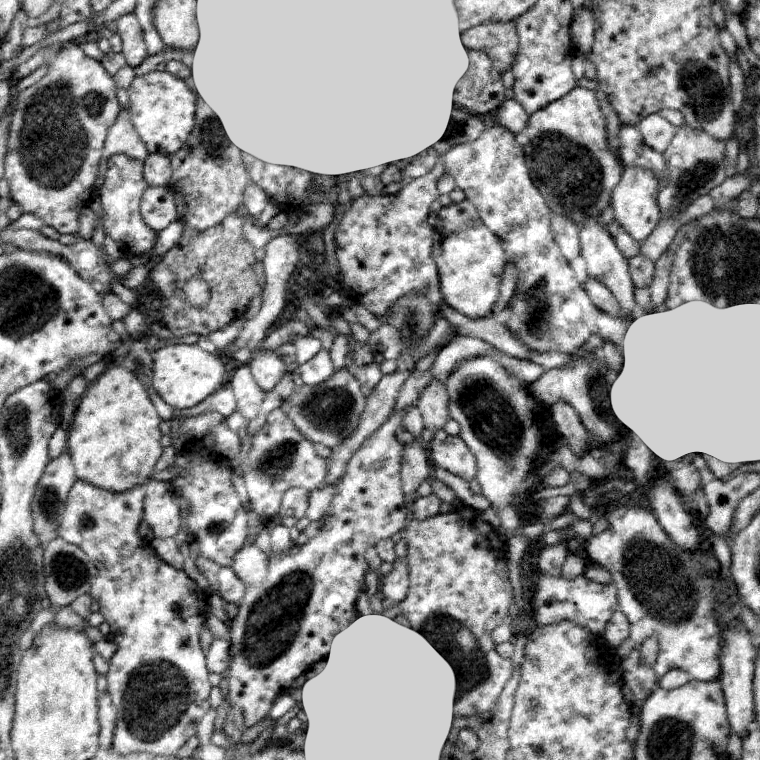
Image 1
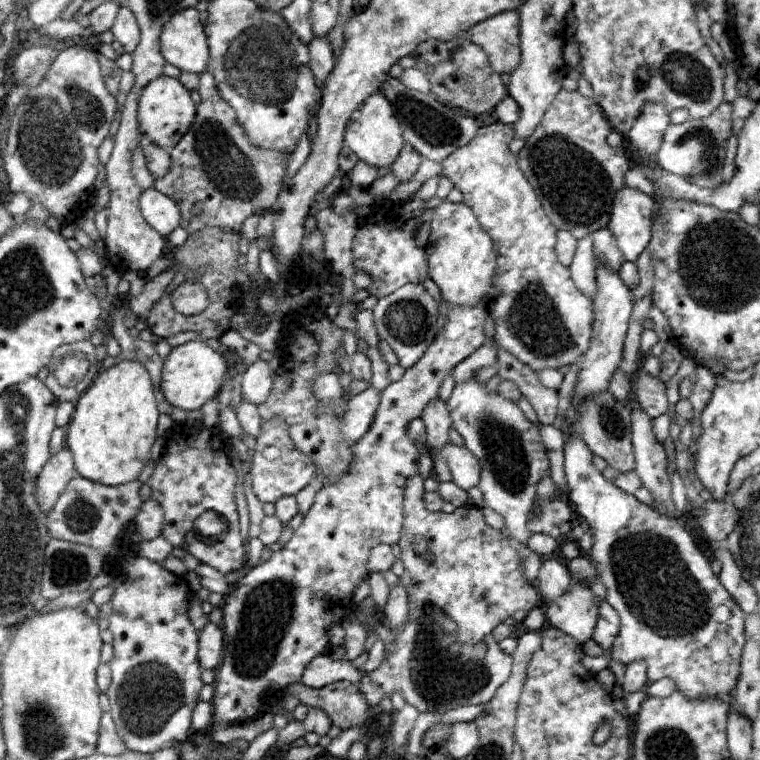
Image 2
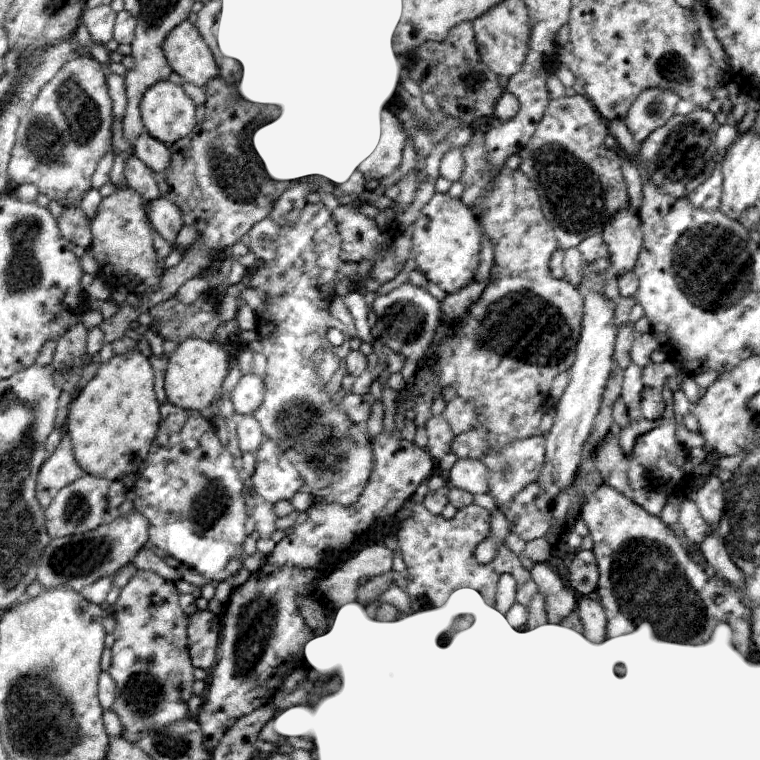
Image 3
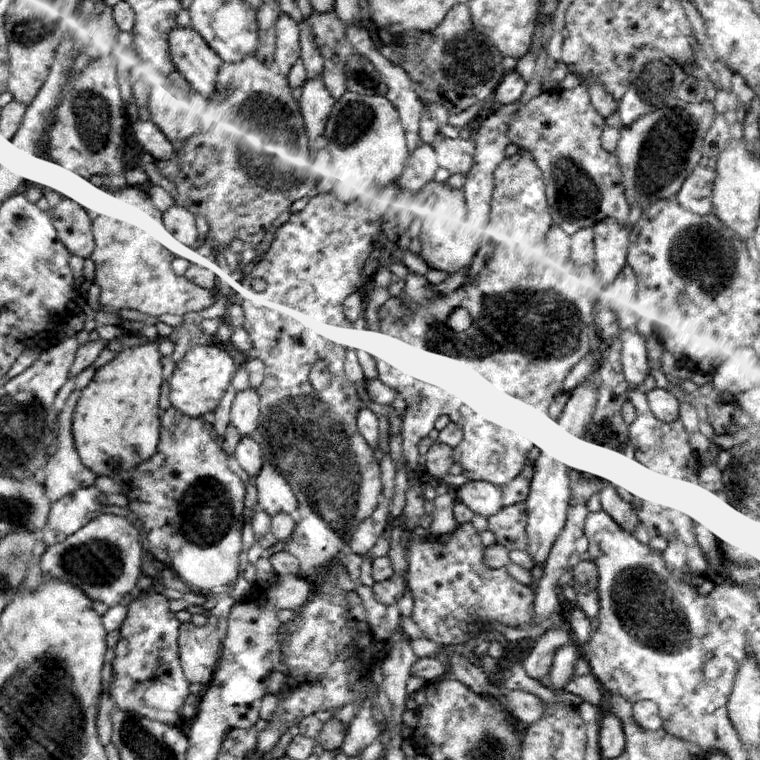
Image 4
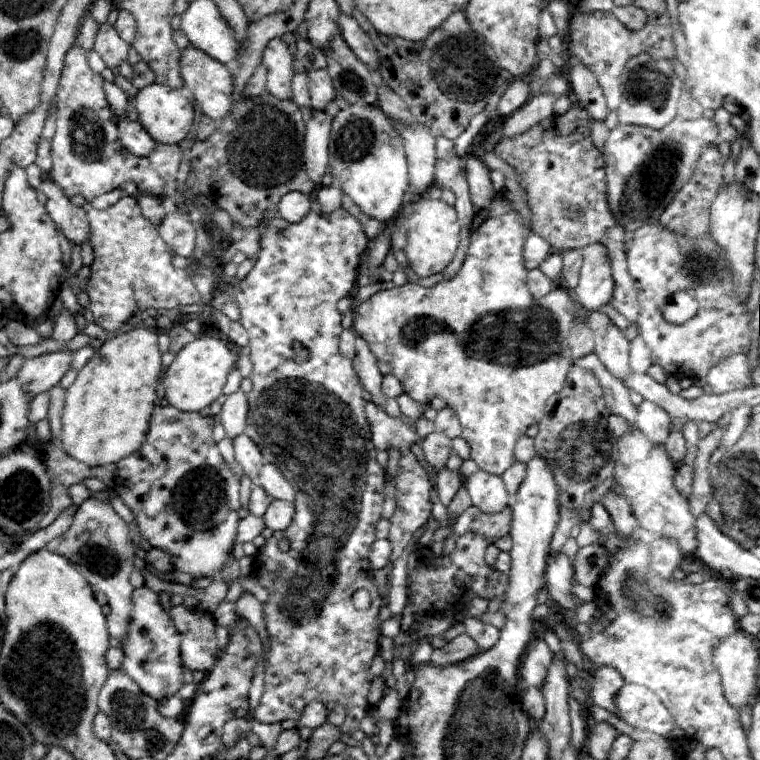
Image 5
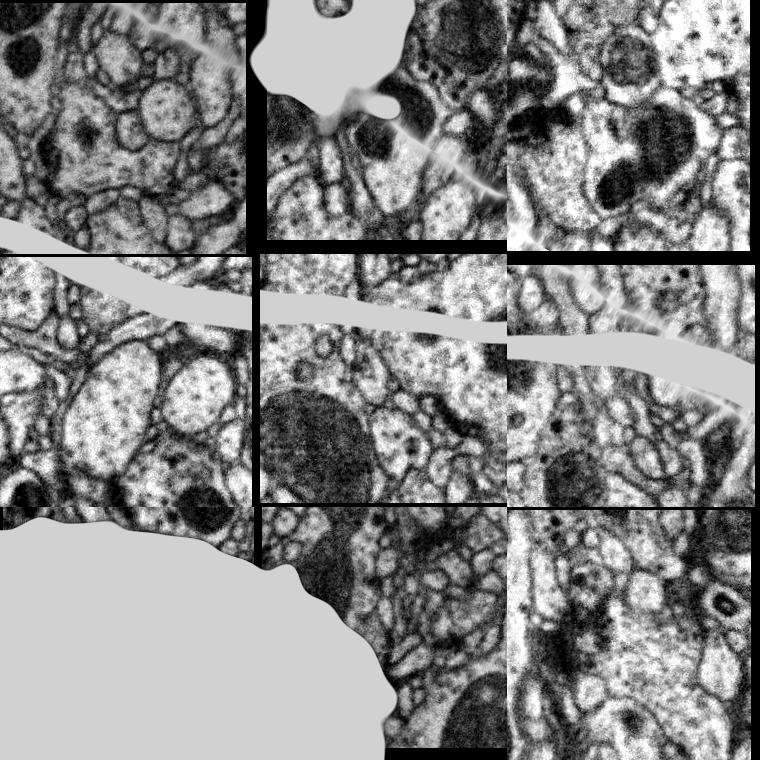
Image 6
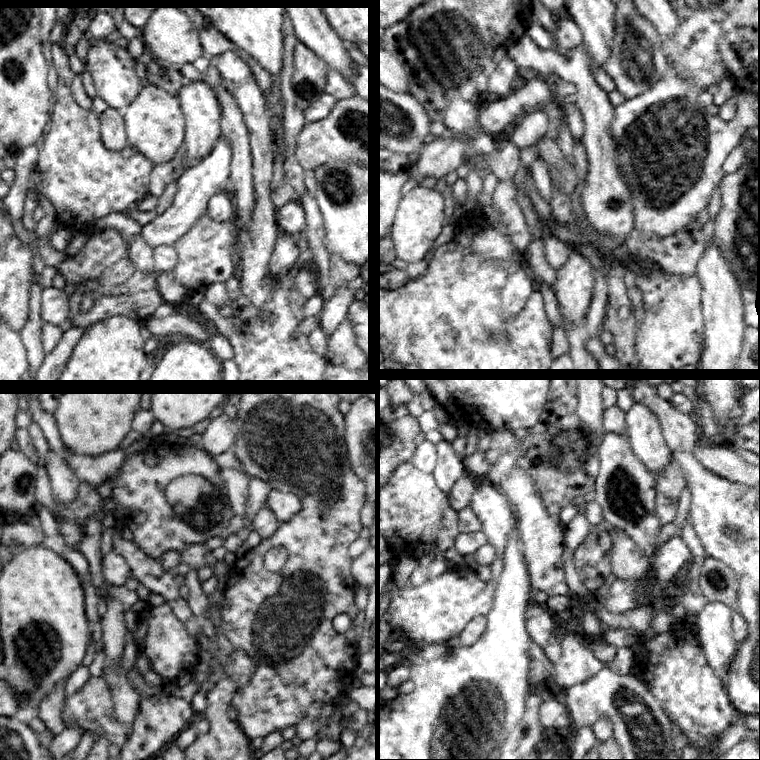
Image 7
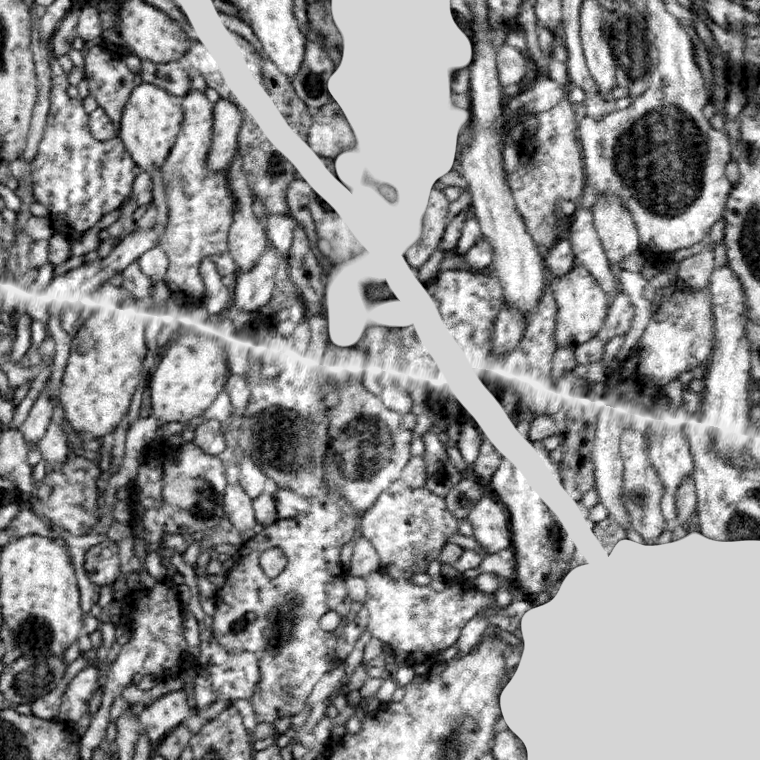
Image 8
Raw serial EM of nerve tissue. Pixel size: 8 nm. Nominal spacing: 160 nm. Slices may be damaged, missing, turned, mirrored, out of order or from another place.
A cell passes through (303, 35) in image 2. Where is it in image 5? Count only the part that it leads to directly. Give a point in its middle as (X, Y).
(277, 57)

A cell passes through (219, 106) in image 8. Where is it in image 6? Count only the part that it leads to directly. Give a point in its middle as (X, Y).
(212, 200)

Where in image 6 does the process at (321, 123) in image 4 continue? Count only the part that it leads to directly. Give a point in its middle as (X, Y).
(332, 171)

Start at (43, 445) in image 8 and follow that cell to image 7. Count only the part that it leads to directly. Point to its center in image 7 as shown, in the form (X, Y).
(65, 485)

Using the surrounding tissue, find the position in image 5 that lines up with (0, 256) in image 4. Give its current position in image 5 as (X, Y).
(0, 245)

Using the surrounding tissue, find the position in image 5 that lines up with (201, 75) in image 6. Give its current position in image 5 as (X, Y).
(201, 79)

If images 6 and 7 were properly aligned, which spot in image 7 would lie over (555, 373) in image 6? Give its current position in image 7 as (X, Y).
(556, 333)

